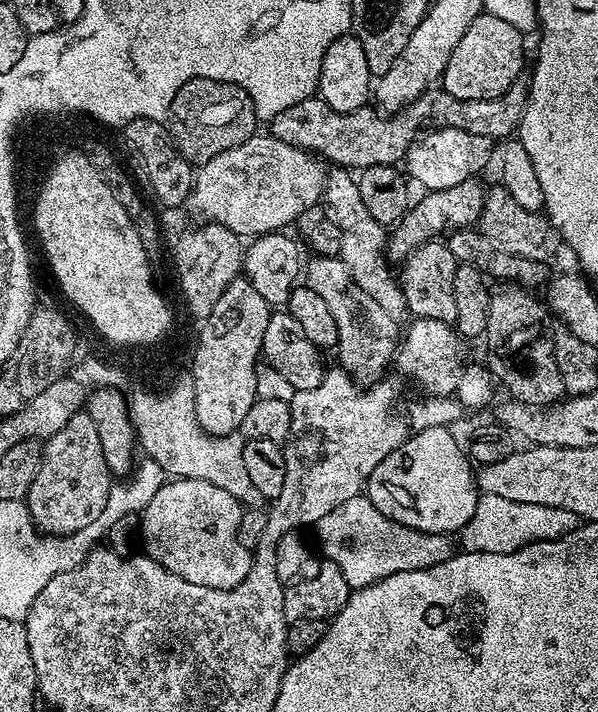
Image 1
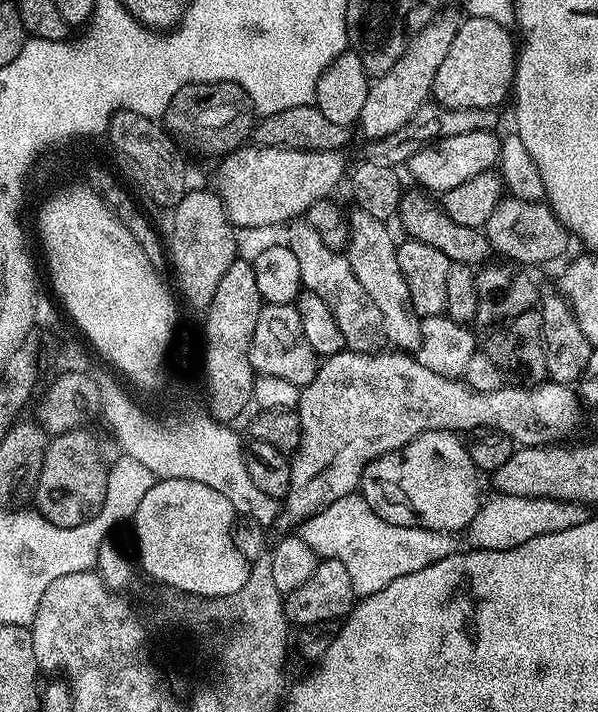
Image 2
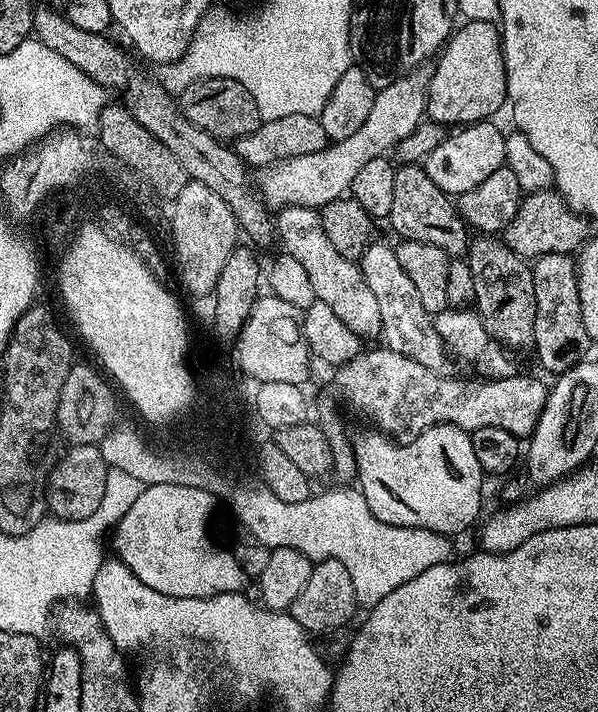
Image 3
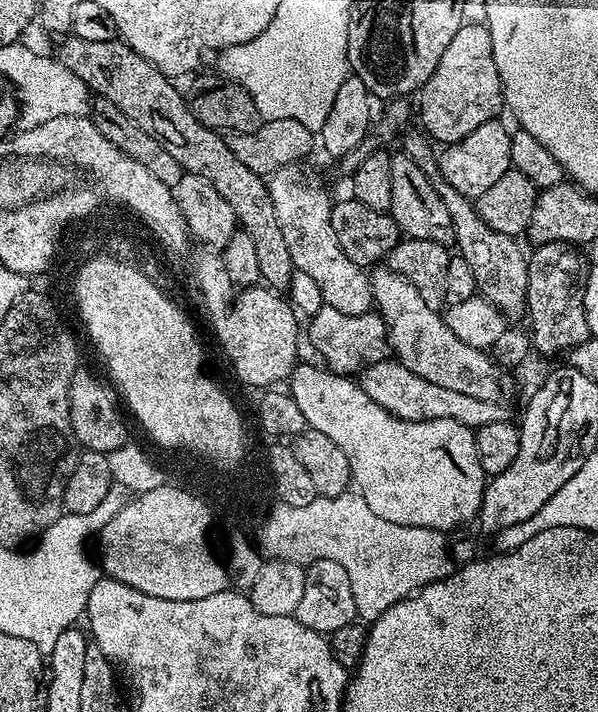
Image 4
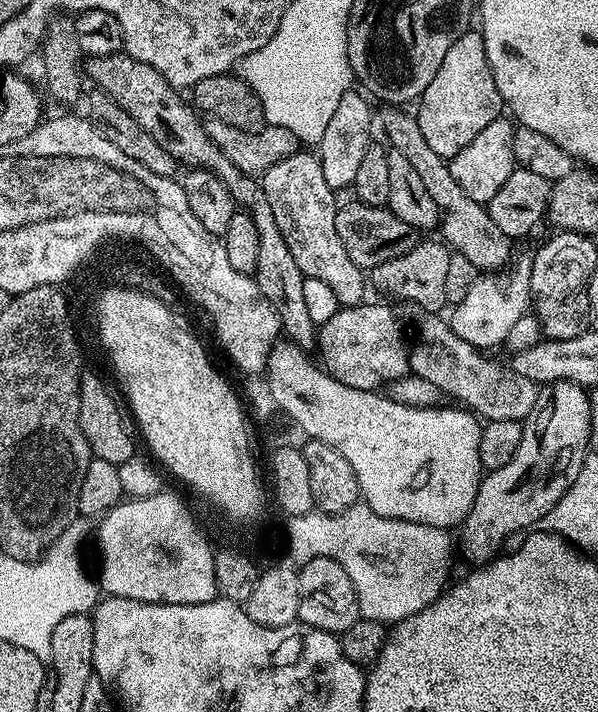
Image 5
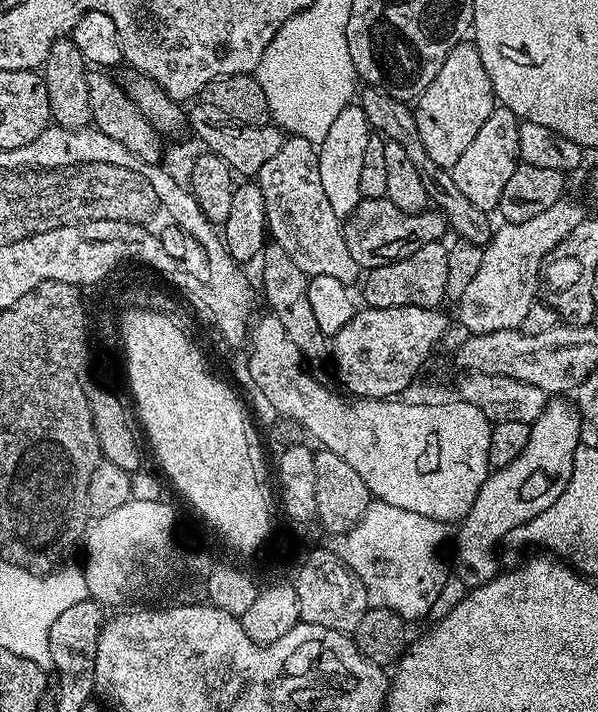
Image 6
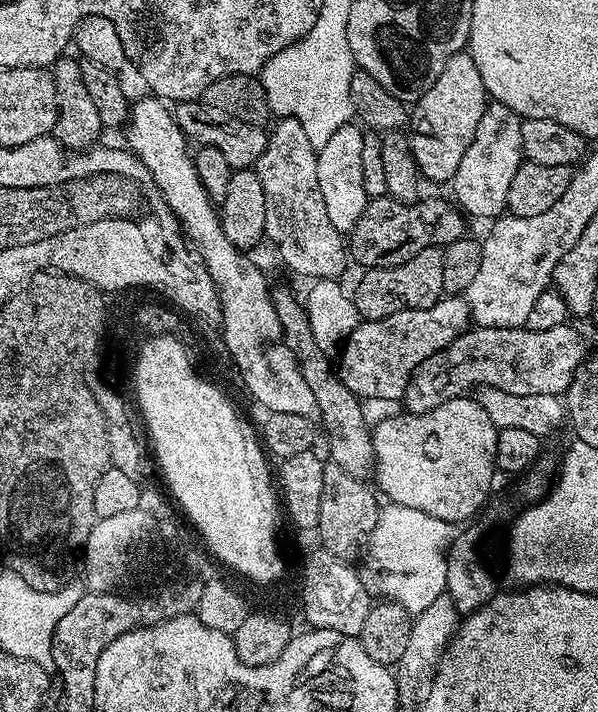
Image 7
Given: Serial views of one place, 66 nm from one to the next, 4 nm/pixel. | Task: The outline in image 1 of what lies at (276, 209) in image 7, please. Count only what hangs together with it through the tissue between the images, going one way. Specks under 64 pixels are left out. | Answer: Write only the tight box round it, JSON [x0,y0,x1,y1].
[306,256,398,386]

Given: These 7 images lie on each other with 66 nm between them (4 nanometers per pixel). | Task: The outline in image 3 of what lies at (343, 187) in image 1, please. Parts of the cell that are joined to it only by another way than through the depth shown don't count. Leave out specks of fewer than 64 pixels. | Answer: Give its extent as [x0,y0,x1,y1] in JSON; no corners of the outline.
[358,242,449,373]

